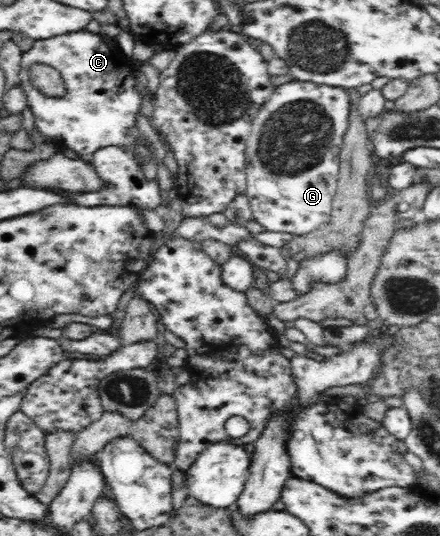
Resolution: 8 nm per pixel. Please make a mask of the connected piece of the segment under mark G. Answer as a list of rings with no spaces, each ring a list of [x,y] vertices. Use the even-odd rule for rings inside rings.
[[[293,80],[288,83],[275,87],[274,92],[268,97],[258,114],[255,114],[252,122],[251,135],[246,138],[247,145],[245,155],[247,158],[247,183],[245,187],[245,196],[249,200],[252,210],[253,220],[260,226],[264,227],[267,232],[286,232],[300,236],[306,233],[316,231],[324,222],[327,222],[333,210],[333,201],[338,189],[339,170],[341,168],[341,160],[339,157],[342,150],[344,134],[348,128],[348,116],[350,116],[350,94],[349,90],[342,87],[326,86],[324,84],[316,84],[310,81]]]

